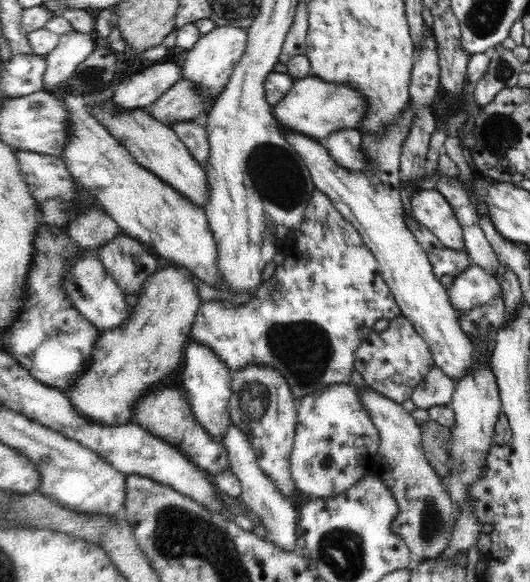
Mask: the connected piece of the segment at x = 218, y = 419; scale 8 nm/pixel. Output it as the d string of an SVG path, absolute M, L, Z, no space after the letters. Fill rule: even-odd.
M189 338L183 352L184 359L184 388L189 398L190 406L200 425L206 429L216 442L222 442L222 436L231 421L228 412L228 399L231 393L230 368L208 346Z

